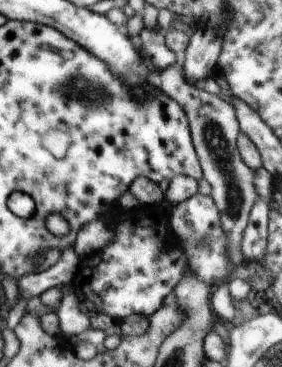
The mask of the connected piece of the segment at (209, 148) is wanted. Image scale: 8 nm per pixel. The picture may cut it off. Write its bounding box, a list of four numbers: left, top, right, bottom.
[157,57,256,266]

